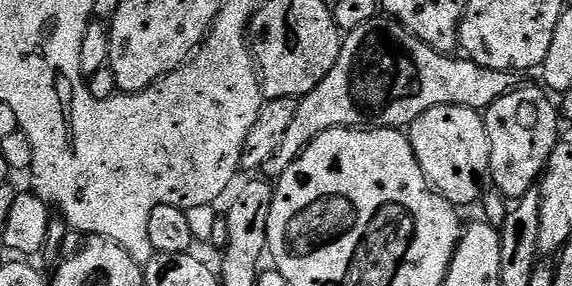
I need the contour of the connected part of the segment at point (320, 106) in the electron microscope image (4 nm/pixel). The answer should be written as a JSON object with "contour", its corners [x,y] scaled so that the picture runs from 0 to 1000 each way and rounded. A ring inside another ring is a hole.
{"contour":[[[656,63],[603,115],[587,231],[573,245],[552,315],[521,350],[517,413],[510,413],[510,441],[497,469],[497,497],[490,497],[483,538],[458,577],[456,612],[467,633],[484,633],[552,479],[582,448],[703,455],[729,406],[771,364],[848,385],[907,304],[900,255],[853,245],[820,203],[794,203],[755,175],[755,161],[734,147],[706,87],[680,63]]]}

